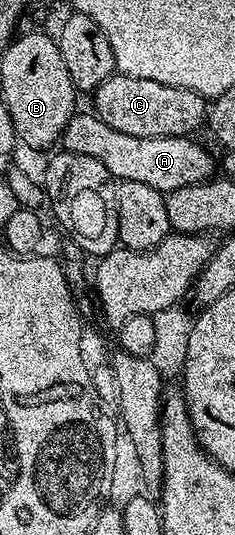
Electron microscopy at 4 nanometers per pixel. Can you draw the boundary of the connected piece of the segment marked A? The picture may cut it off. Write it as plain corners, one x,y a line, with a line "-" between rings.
81,109
71,117
71,121
67,121
67,129
63,129
59,143
71,153
95,157
95,161
104,165
113,174
113,178
121,183
143,181
143,185
151,185
151,189
168,193
187,185
207,183
214,178
213,155
195,140
196,138
184,135
131,137
131,133
119,133
119,129
111,129
111,125
107,125
107,121
103,121
95,113
89,112
88,115

